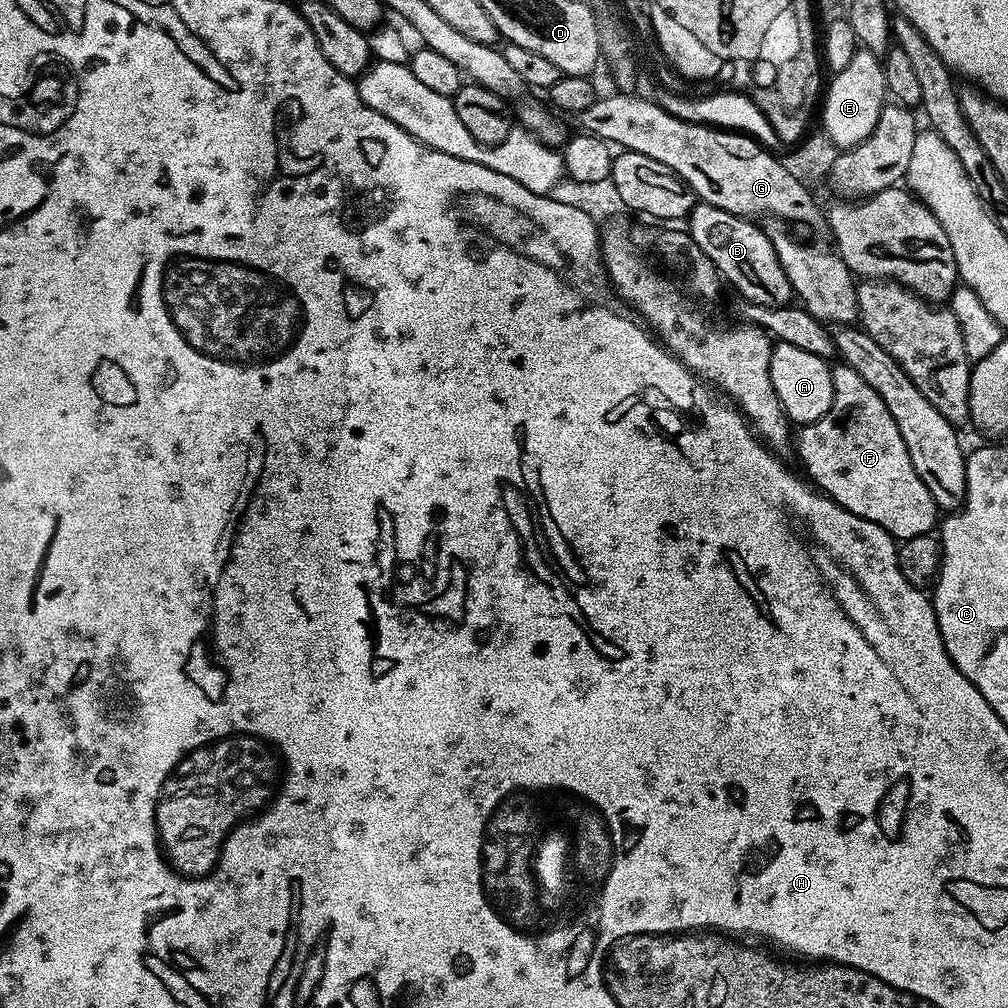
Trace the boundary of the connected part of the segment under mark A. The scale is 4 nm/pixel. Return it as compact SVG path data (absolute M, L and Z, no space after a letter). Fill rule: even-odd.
M777 341L772 348L770 378L780 405L791 423L798 426L814 424L831 413L834 400L833 376L831 365L825 359L792 344Z

